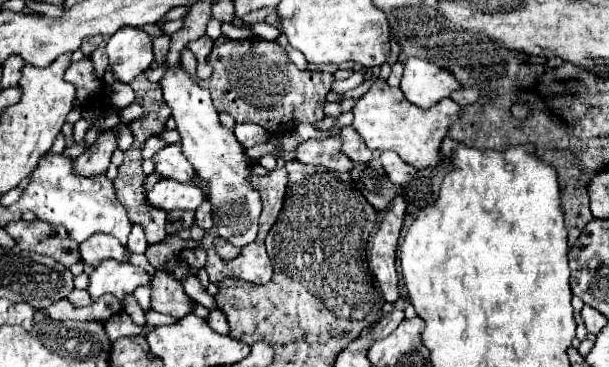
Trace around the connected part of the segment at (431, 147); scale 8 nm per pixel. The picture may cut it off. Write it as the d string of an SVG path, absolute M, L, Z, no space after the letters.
M378 77L352 107L352 127L358 131L358 135L362 135L366 147L370 149L396 151L402 161L414 165L416 169L436 167L440 161L440 143L446 137L448 127L458 119L458 111L460 105L456 105L452 99L442 99L432 109L420 109L402 95L400 87L390 87Z

